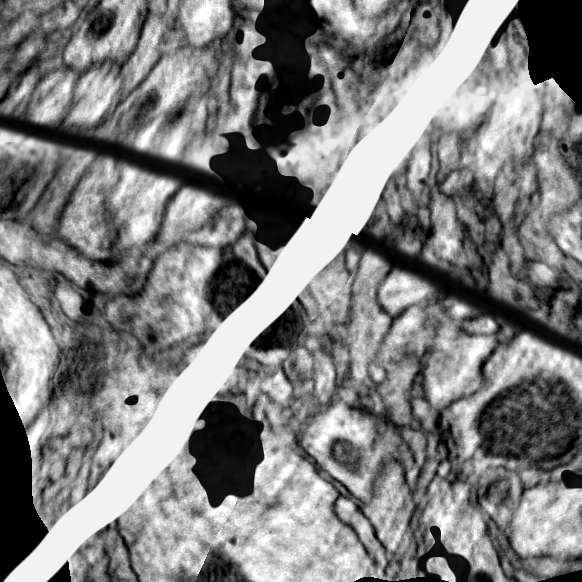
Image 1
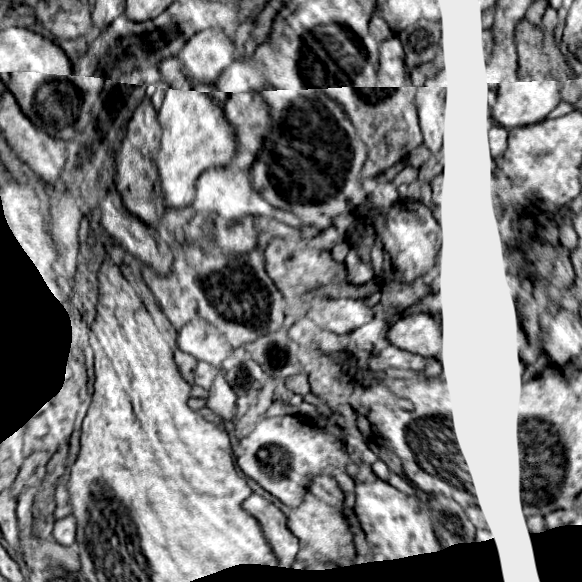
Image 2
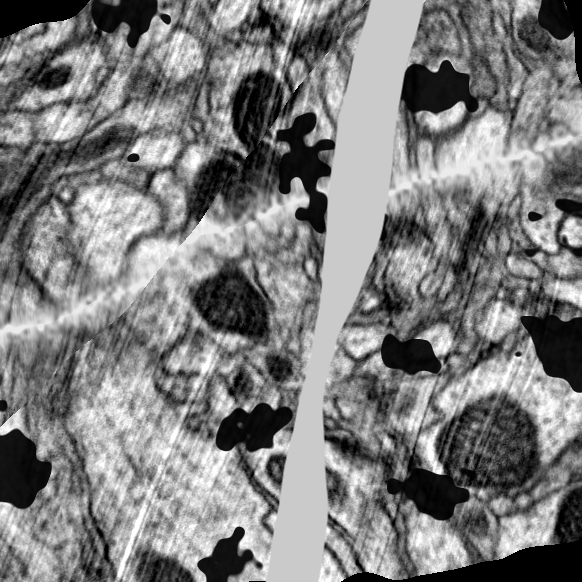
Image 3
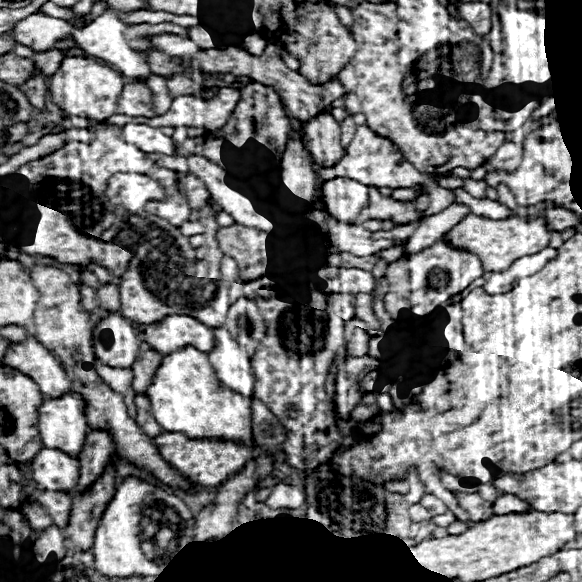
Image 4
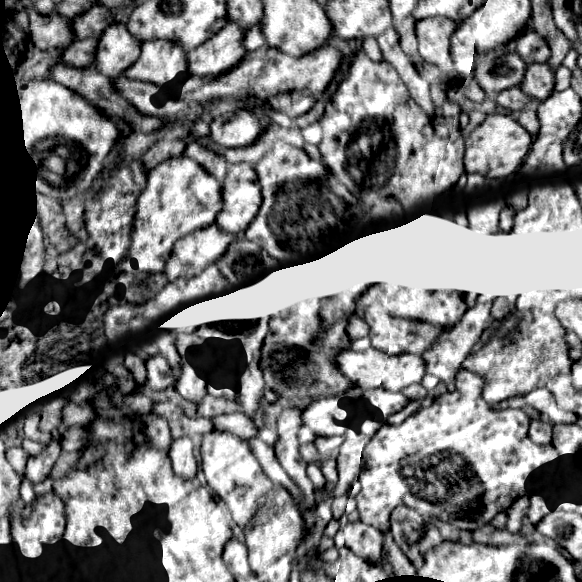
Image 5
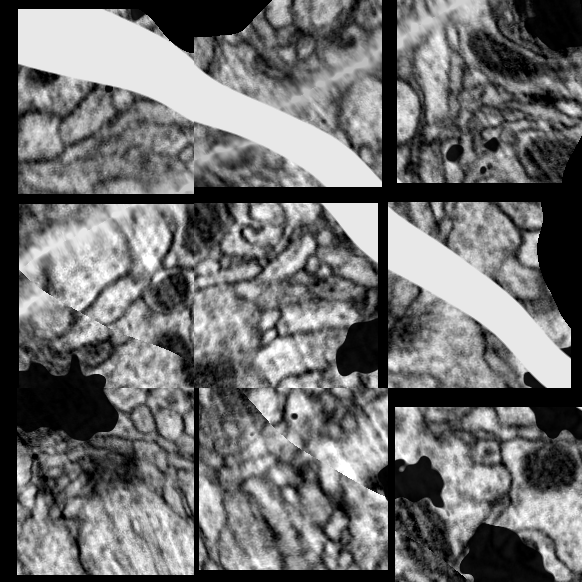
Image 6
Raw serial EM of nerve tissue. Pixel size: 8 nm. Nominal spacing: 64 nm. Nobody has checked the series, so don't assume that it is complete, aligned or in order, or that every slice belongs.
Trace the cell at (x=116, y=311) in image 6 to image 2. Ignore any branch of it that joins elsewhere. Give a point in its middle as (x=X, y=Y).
(x=232, y=193)

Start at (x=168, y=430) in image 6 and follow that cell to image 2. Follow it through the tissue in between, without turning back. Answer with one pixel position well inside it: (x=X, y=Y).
(x=222, y=400)

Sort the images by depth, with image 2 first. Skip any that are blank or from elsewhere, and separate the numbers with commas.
2, 3, 1, 4, 5, 6

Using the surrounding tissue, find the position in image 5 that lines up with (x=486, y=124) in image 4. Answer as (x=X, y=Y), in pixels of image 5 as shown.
(x=399, y=515)

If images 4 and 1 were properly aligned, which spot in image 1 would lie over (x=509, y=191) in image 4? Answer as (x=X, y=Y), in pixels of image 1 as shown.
(x=427, y=504)

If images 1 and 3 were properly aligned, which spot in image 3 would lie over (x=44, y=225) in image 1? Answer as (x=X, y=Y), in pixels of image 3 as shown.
(x=3, y=253)

